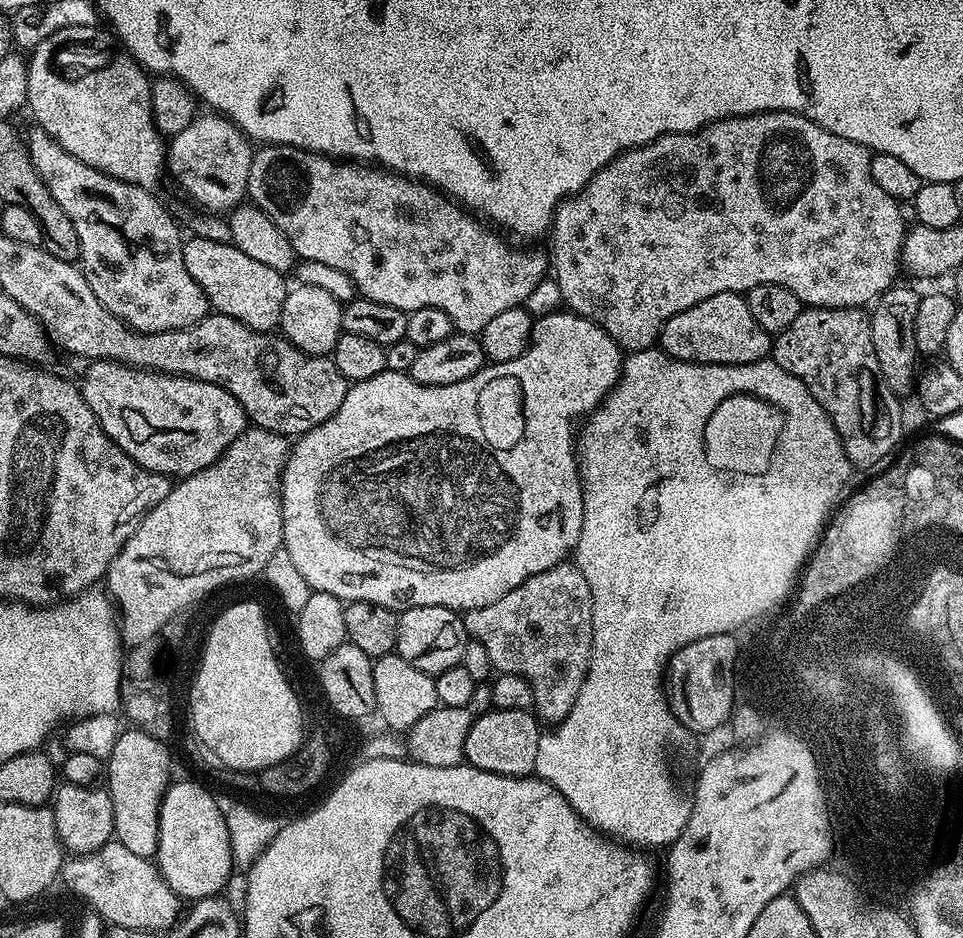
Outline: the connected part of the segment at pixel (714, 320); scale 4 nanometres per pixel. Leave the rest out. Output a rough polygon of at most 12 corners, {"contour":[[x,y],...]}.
{"contour":[[747,299],[674,314],[658,347],[691,364],[749,364],[773,343]]}

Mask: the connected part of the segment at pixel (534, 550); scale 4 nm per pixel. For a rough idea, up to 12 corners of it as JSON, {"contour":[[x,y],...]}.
{"contour":[[577,312],[450,386],[352,384],[291,445],[282,550],[397,614],[573,555]]}

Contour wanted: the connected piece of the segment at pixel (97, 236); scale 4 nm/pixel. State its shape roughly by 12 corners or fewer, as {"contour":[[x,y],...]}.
{"contour":[[42,131],[34,170],[74,222],[94,298],[137,332],[209,315],[149,189]]}

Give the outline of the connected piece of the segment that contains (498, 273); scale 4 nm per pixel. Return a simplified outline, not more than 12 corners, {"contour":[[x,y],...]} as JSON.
{"contour":[[260,146],[247,199],[363,299],[479,334],[546,272],[429,184]]}

